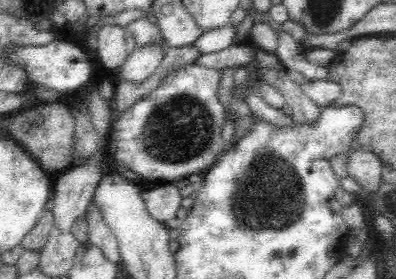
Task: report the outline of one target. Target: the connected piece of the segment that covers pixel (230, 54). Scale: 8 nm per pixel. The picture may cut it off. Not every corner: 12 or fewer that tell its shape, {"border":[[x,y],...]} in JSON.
{"border":[[230,46],[200,54],[192,64],[210,69],[249,67],[250,46]]}

